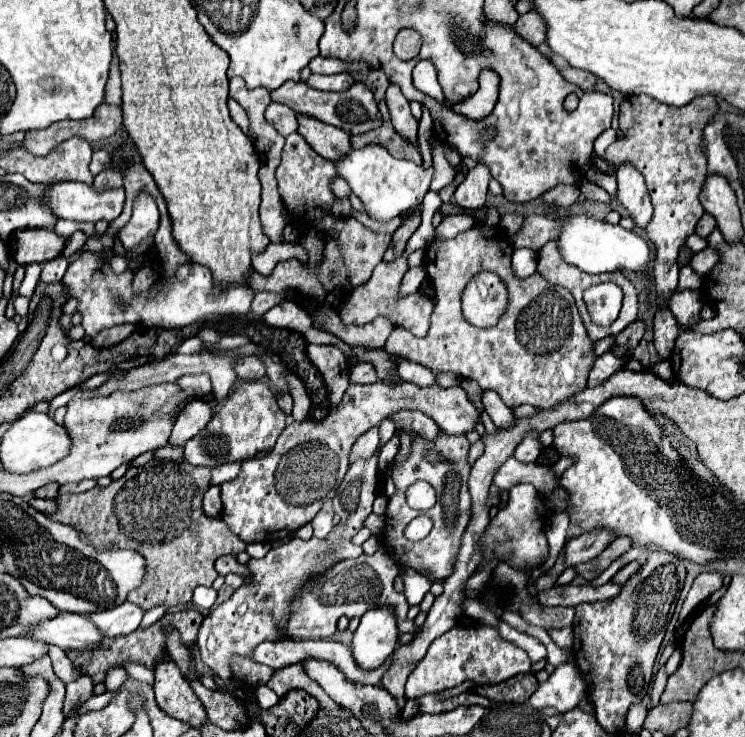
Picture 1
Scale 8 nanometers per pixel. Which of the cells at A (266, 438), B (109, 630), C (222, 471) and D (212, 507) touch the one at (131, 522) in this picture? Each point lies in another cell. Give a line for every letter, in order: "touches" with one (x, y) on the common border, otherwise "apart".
A: touches (196, 466)
B: touches (136, 604)
C: touches (210, 477)
D: touches (202, 509)

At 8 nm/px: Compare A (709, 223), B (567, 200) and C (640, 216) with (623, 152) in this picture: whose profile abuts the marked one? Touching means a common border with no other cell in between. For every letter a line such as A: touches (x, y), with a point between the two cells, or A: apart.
A: touches (698, 221)
B: apart
C: touches (644, 184)

